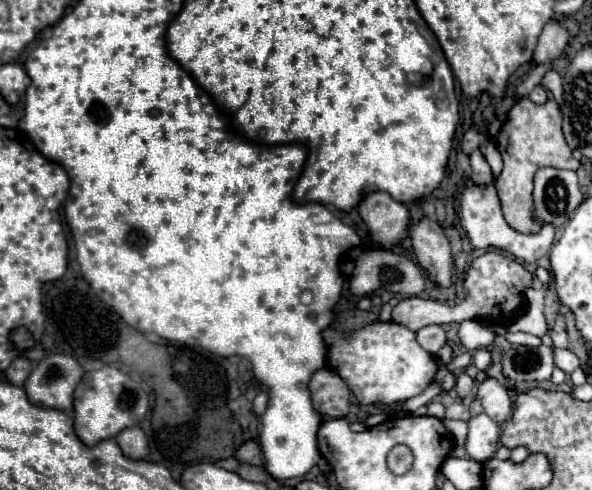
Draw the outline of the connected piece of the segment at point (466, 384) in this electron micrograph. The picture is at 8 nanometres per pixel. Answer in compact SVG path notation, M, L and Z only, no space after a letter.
M465 372L457 376L457 384L455 384L455 390L459 394L459 398L467 398L473 394L473 378L467 376Z

